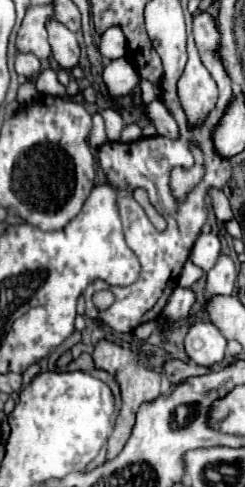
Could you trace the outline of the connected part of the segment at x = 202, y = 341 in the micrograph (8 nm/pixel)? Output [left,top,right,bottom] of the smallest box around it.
[184,322,226,366]

